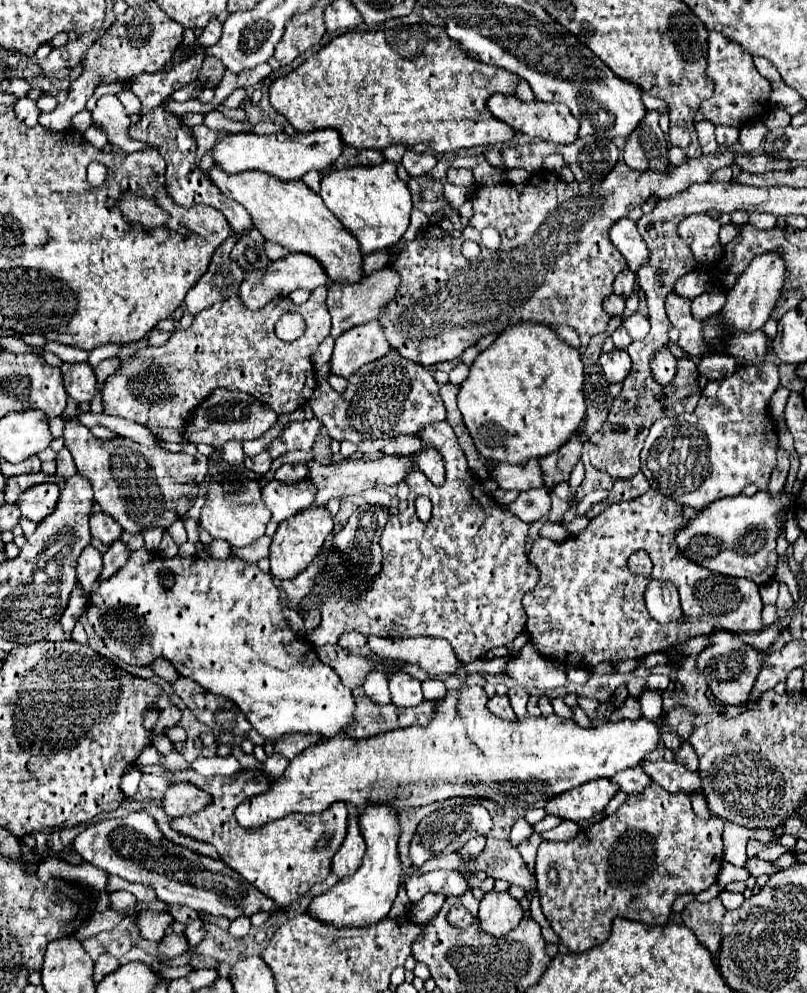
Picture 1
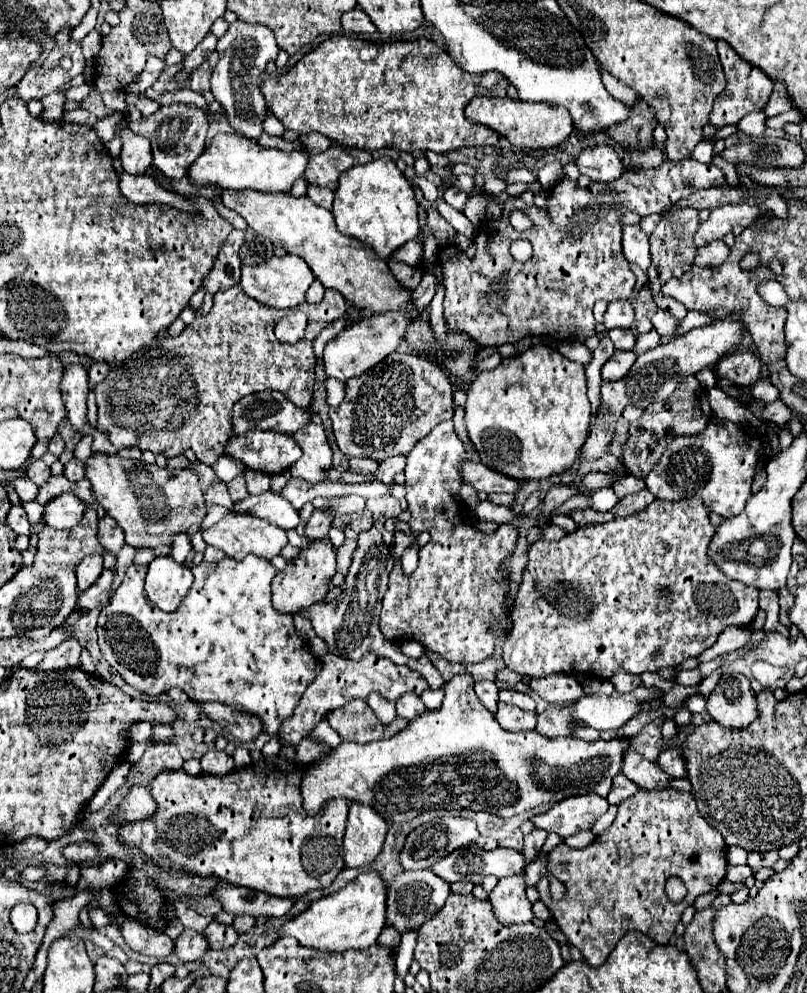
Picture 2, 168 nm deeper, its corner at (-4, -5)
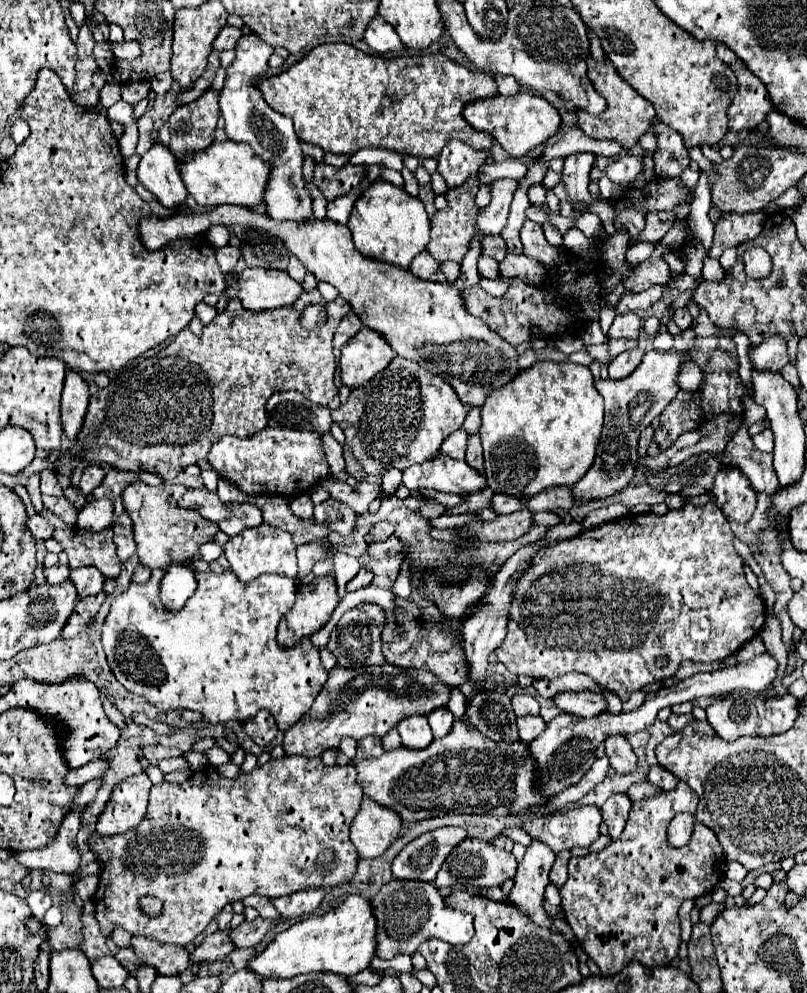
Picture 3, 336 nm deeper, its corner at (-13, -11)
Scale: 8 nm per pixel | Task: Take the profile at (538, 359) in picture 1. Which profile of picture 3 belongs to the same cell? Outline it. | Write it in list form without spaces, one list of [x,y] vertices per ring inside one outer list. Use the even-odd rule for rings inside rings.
[[[572,361],[534,363],[534,367],[518,373],[514,381],[492,391],[482,407],[480,439],[484,447],[484,475],[488,479],[488,487],[494,493],[524,497],[536,495],[538,491],[554,485],[572,487],[578,479],[582,479],[582,475],[586,475],[586,471],[594,463],[602,419],[602,395],[598,395],[588,367],[576,365]]]

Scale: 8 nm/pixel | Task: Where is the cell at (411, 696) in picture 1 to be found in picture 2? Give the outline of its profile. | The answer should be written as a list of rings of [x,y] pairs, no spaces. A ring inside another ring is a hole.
[[[407,693],[405,697],[401,697],[401,701],[395,701],[395,705],[397,705],[397,717],[403,717],[407,721],[413,721],[421,713],[425,713],[421,699],[413,697],[413,693]]]

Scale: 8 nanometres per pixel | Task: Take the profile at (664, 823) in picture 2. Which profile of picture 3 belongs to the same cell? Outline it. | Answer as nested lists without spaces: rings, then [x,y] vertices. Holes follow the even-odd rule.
[[[680,781],[674,791],[636,801],[630,811],[630,819],[622,835],[612,841],[600,853],[590,853],[586,857],[572,857],[568,863],[568,881],[560,889],[562,911],[570,923],[578,943],[588,953],[588,957],[600,967],[604,977],[616,975],[632,959],[638,959],[646,967],[668,965],[678,955],[680,945],[680,919],[678,909],[686,899],[698,899],[712,893],[724,877],[726,857],[712,829],[702,823],[694,823],[690,841],[684,847],[668,845],[668,825],[682,811],[696,811],[698,795],[694,789]]]

